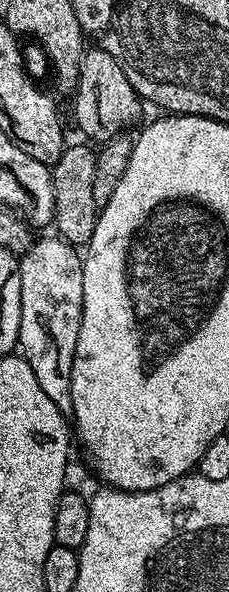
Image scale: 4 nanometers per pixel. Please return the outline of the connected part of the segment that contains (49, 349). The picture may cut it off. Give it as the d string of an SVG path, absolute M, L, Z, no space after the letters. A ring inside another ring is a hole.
M51 235L33 240L19 258L20 263L20 340L19 352L24 361L30 363L34 375L42 391L52 400L54 407L65 415L72 411L72 392L70 379L74 367L74 351L78 347L78 331L82 323L82 307L84 306L84 292L82 291L82 275L84 274L84 257L77 246L71 245L59 235Z

